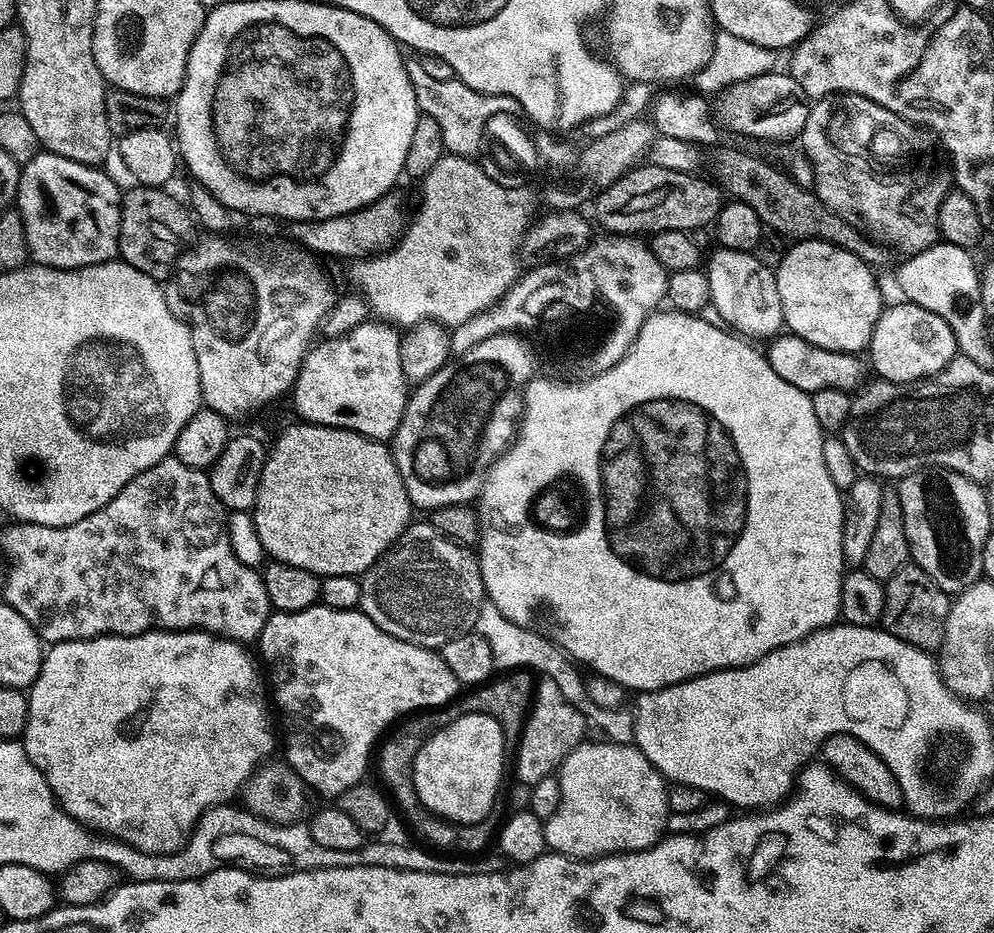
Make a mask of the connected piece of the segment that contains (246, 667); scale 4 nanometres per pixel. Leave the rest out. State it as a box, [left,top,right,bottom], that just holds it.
[22,630,278,854]

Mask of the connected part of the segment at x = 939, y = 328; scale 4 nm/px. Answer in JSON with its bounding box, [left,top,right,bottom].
[866,303,958,384]

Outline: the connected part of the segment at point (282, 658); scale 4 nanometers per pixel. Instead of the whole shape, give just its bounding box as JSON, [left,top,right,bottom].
[258,606,462,798]

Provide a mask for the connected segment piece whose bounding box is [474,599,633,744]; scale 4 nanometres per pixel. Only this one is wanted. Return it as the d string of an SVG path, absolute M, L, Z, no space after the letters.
M485 599L482 610L478 610L478 622L474 631L482 638L486 638L487 644L490 645L490 654L494 654L497 669L531 670L540 676L554 678L554 682L558 682L558 686L562 689L562 694L566 694L572 705L579 712L584 713L591 723L593 720L604 731L601 733L607 739L615 740L618 744L633 743L632 712L628 710L624 712L623 707L603 709L602 706L598 706L587 693L585 677L580 677L581 669L545 636L510 622L498 610L498 606L494 606L494 602L489 599Z

